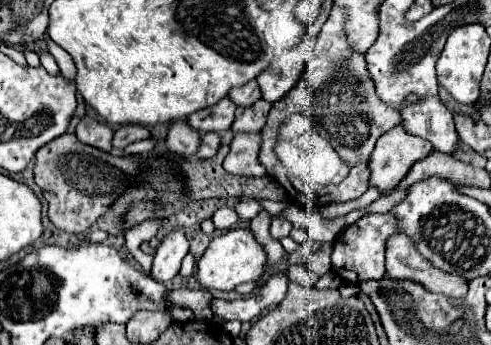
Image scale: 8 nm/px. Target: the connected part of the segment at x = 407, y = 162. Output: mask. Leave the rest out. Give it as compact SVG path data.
M395 126L375 144L375 150L369 158L369 186L377 188L383 196L391 194L407 176L411 166L417 160L423 160L431 150L431 142L403 132L403 126Z

